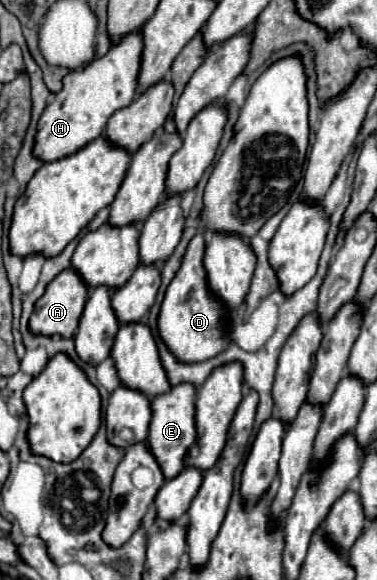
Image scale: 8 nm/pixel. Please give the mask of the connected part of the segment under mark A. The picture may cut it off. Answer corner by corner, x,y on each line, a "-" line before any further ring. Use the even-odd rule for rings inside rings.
73,268
63,270
61,274
57,274
49,282
45,294
37,300
35,312
29,320
29,330
33,334
45,334
45,336
53,336
53,334
59,334
59,336
65,336
65,338
73,336
77,332
79,318
81,318
85,302
87,302
87,294
89,294
89,288
83,282
83,278

